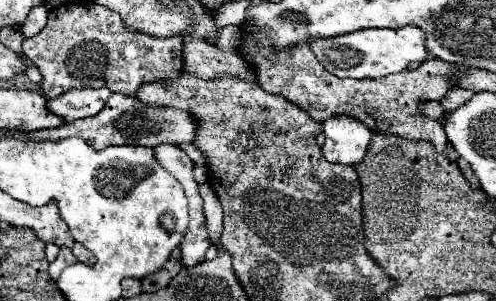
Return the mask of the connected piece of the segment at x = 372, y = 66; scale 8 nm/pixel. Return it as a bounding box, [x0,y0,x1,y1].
[311,25,429,77]

